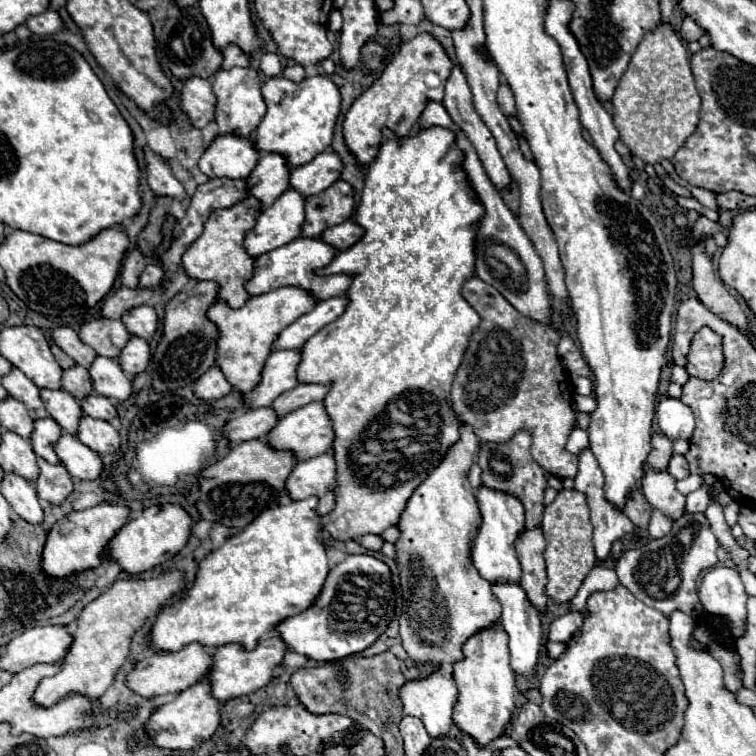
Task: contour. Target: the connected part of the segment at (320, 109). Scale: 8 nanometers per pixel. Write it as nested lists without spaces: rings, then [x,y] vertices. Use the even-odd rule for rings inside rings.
[[[314,75],[302,83],[272,77],[262,85],[262,97],[266,99],[268,111],[252,137],[258,151],[278,153],[286,159],[288,167],[300,167],[328,149],[340,113],[340,93],[326,75]]]

